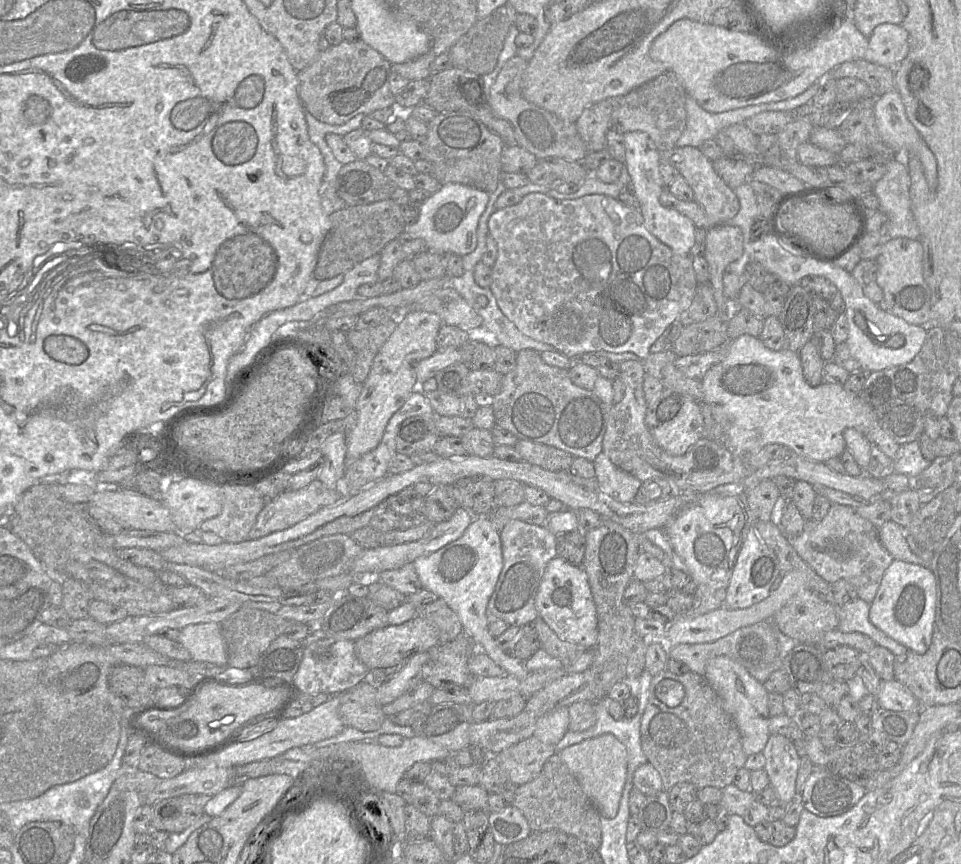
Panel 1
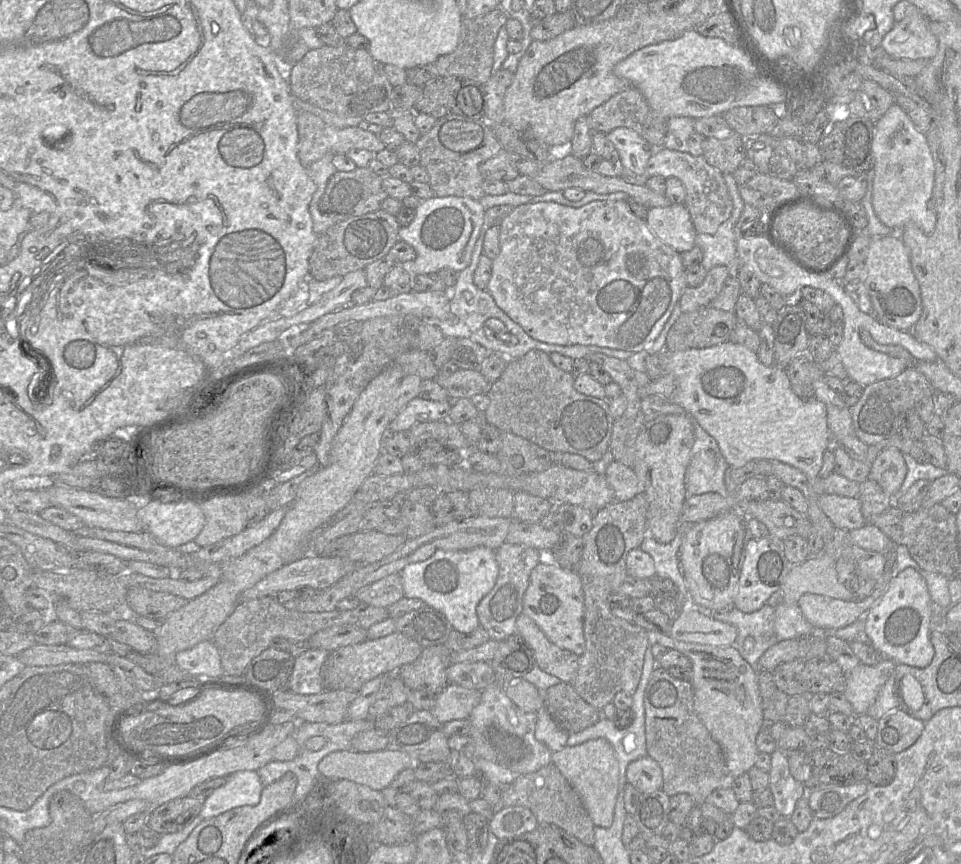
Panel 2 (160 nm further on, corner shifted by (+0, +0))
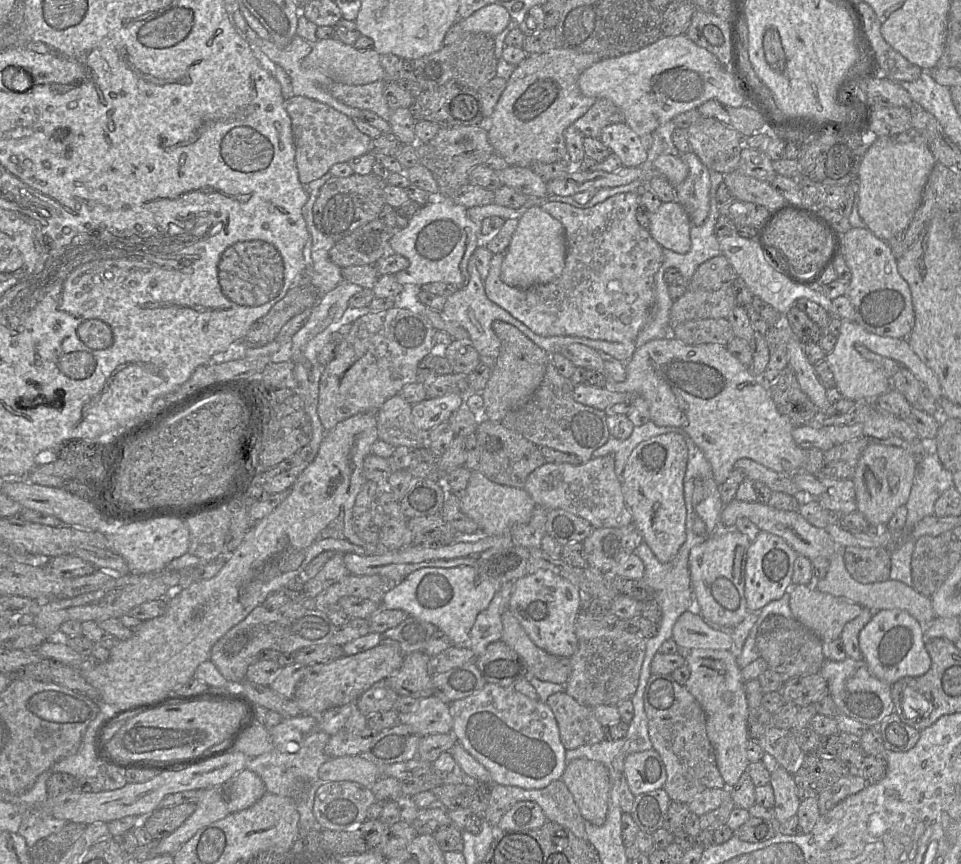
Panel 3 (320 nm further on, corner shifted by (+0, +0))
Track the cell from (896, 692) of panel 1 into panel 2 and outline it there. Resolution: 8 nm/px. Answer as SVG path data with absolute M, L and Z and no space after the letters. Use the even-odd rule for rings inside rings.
M882 657L882 661L877 665L869 666L860 662L850 672L846 672L846 686L843 693L851 703L856 716L868 715L879 720L899 708L896 694L896 665L894 661Z

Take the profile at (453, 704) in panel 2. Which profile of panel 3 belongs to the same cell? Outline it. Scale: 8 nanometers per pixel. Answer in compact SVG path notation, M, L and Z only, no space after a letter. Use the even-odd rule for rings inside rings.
M434 695L419 700L417 709L401 714L399 722L410 725L421 737L452 732L453 718L449 704Z

